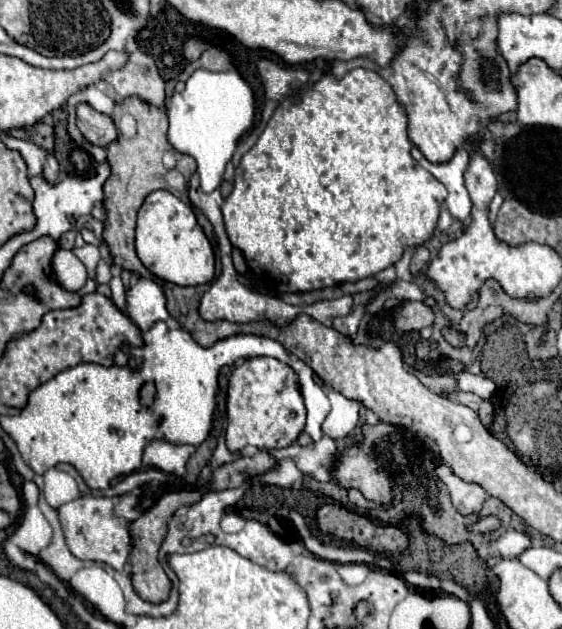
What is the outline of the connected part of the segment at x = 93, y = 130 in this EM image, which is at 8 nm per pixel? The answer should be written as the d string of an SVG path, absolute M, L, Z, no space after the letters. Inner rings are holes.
M79 103L77 107L77 127L87 143L97 147L107 147L117 139L117 129L111 117L95 111L89 103Z

